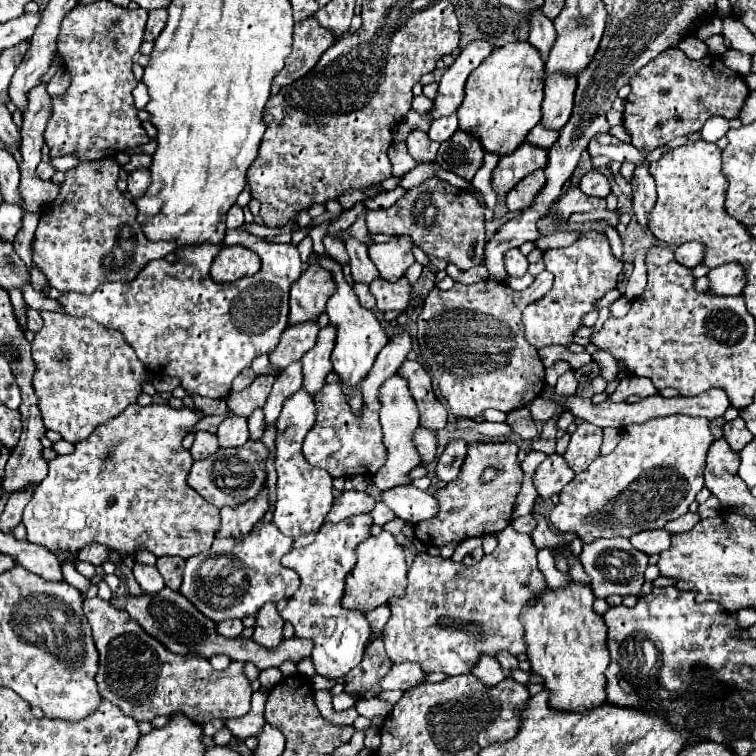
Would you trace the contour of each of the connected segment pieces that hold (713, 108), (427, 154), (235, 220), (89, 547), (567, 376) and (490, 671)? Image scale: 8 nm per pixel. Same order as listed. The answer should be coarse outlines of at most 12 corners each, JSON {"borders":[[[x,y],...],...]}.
{"borders":[[[668,48],[632,80],[624,128],[654,150],[736,118],[748,86],[720,54]],[[422,130],[406,138],[410,156],[418,162],[436,160],[438,142]],[[238,204],[226,214],[228,228],[240,228],[244,214]],[[86,544],[78,550],[78,560],[100,566],[106,562],[106,548],[102,544]],[[571,369],[558,379],[558,396],[576,393],[578,381]],[[484,656],[472,674],[486,686],[504,680],[494,656]]]}

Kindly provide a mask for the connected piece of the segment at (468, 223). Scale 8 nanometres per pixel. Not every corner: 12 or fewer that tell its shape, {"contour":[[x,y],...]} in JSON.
{"contour":[[430,178],[370,210],[372,234],[410,236],[460,270],[484,256],[484,214]]}

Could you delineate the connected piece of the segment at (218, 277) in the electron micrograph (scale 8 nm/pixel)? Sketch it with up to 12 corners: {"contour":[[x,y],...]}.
{"contour":[[224,246],[214,258],[210,276],[234,282],[260,270],[256,252]]}

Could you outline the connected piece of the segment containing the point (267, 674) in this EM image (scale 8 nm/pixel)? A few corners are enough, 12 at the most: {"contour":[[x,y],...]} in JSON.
{"contour":[[278,667],[262,670],[258,679],[272,689],[282,681]]}

